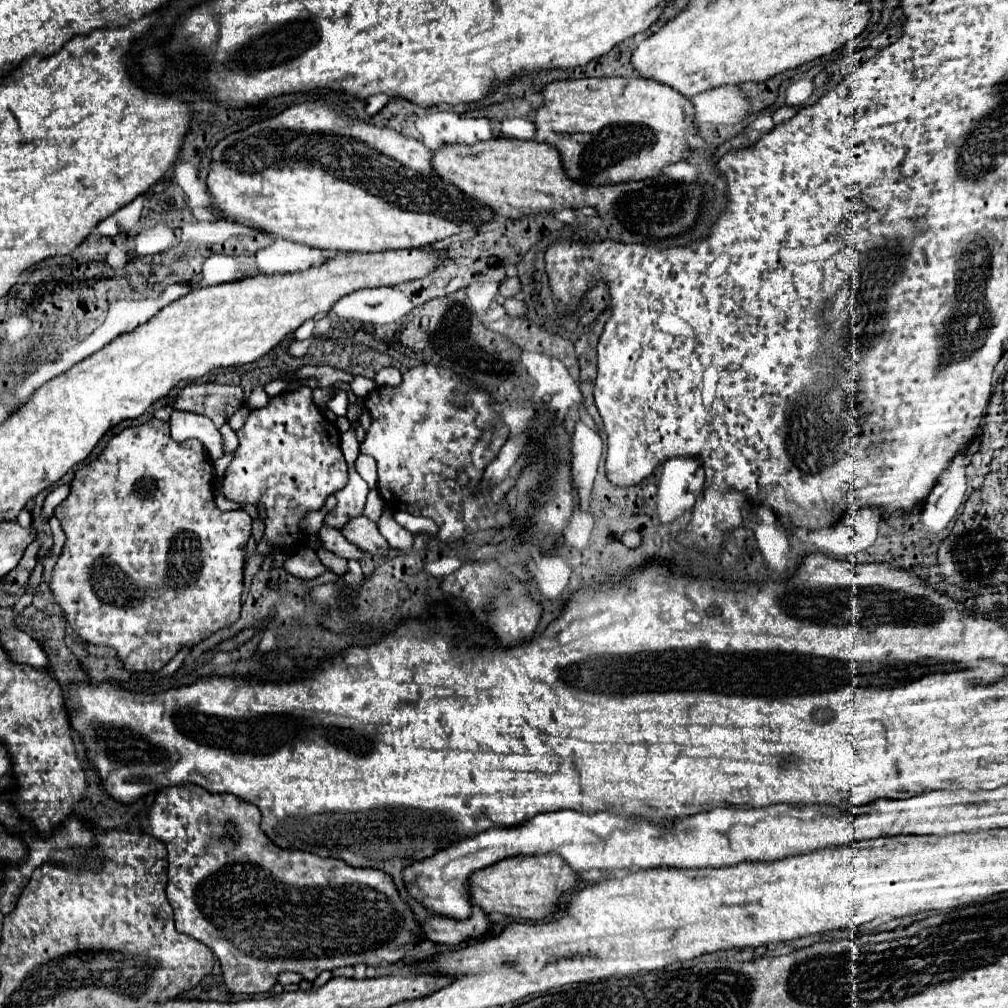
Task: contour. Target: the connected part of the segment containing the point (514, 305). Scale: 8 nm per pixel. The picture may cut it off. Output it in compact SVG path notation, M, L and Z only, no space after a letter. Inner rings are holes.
M514 297L512 299L506 299L504 309L506 309L506 313L510 317L522 317L522 315L526 315L526 307L522 303L518 303L518 299L514 299Z

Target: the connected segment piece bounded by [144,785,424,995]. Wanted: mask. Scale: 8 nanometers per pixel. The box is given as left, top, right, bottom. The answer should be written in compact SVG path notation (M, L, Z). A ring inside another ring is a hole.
M198 785L168 787L156 795L154 805L150 809L150 817L148 817L148 821L144 821L144 831L152 833L156 839L160 839L168 849L168 889L166 891L168 891L168 901L174 907L176 929L180 929L180 933L190 933L194 939L198 939L200 943L208 945L214 951L214 955L222 963L222 975L226 977L226 987L230 993L246 993L246 995L268 993L274 987L274 983L282 971L296 971L304 979L314 981L322 971L332 971L336 967L358 965L358 963L376 967L382 963L396 963L404 957L404 953L410 949L410 945L414 947L424 939L424 933L422 933L418 919L414 917L408 903L404 903L400 899L398 889L396 889L390 875L384 875L384 871L370 869L370 867L352 867L340 859L324 859L324 857L318 857L318 855L308 853L308 851L294 851L294 849L276 847L260 831L260 811L254 805L236 799L234 795L212 795ZM232 825L240 833L238 841L232 841L228 835L228 829Z

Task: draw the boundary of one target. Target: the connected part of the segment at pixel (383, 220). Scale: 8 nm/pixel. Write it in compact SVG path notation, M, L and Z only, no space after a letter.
M300 103L300 105L294 105L286 111L282 111L280 115L276 115L272 119L258 121L244 131L224 137L212 151L212 163L210 163L210 173L208 173L208 193L214 201L214 205L222 213L226 213L226 217L230 217L232 221L248 221L256 229L270 233L274 237L284 237L284 239L290 239L296 243L306 243L310 247L330 249L330 251L360 251L362 253L362 251L412 249L412 247L432 245L436 241L448 239L448 237L464 233L464 231L482 231L484 225L490 223L496 215L488 209L488 205L480 205L480 203L472 201L472 197L464 197L464 193L460 193L460 189L456 189L456 185L448 185L446 181L440 181L440 177L436 177L436 173L432 173L432 153L434 151L424 147L422 141L412 139L412 137L406 139L392 129L380 129L376 125L368 125L358 119L352 121L344 113L332 111L326 105Z

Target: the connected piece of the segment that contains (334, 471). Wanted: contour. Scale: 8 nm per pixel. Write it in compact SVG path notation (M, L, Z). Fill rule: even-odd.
M298 387L272 397L262 409L252 409L236 435L240 445L224 473L222 495L236 503L264 505L266 529L262 539L274 549L284 549L284 553L304 549L306 535L300 521L308 511L324 507L326 497L348 483L336 423L328 421L314 405L310 387Z

